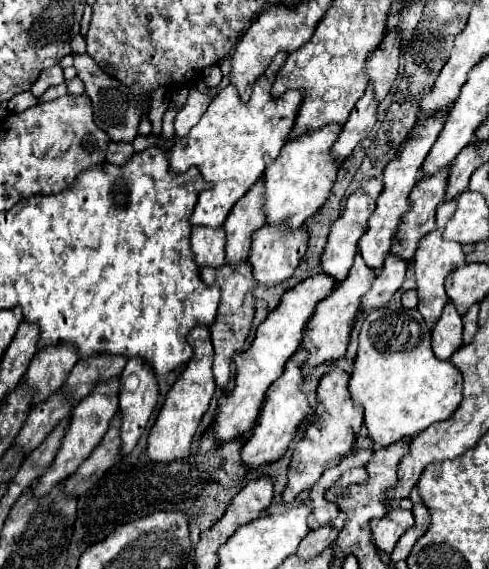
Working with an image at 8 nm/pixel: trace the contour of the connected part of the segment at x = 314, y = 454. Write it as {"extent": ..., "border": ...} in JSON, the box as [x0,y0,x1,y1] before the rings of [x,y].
{"extent":[283,366,363,502],"border":[[[333,366],[319,382],[317,406],[315,406],[315,416],[311,418],[311,426],[307,426],[305,438],[293,450],[293,460],[289,464],[289,484],[283,492],[283,500],[293,502],[295,496],[301,494],[303,490],[309,490],[327,468],[339,464],[339,458],[353,450],[355,436],[361,424],[363,424],[363,410],[353,408],[353,400],[349,392],[349,374]]]}

